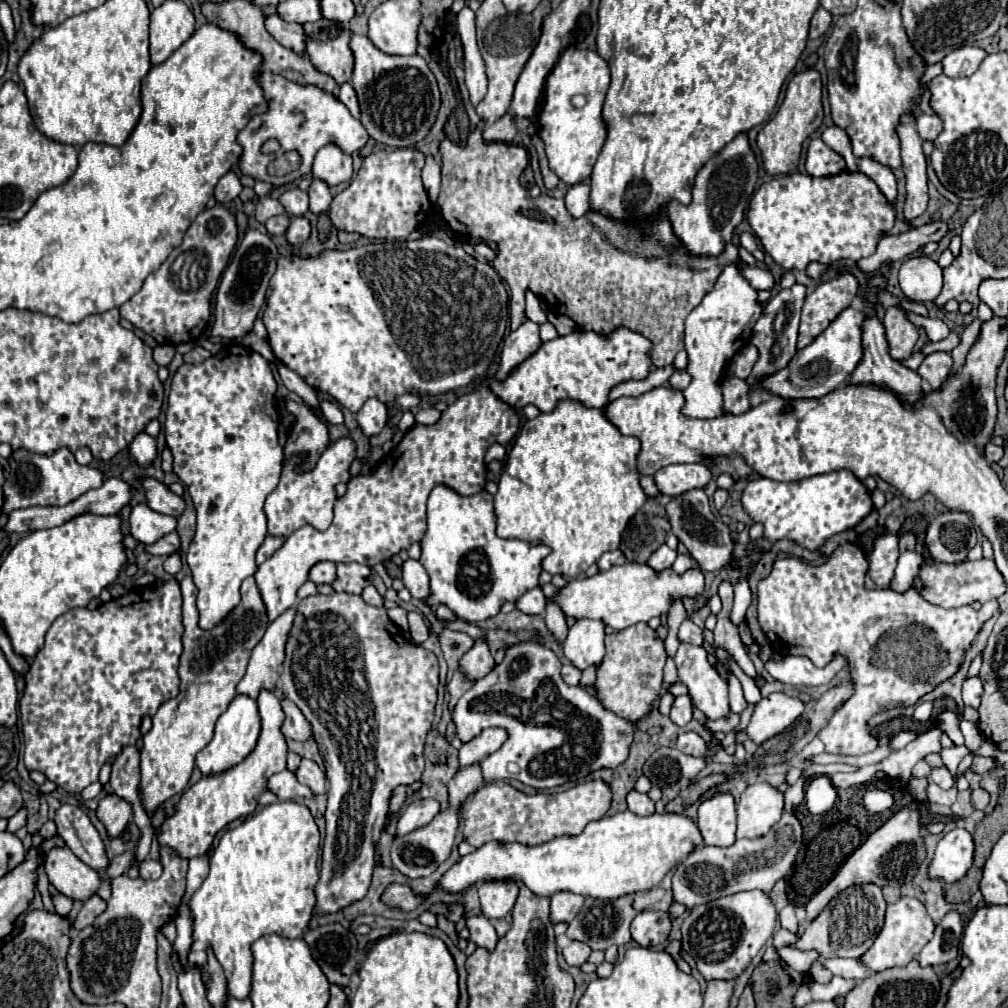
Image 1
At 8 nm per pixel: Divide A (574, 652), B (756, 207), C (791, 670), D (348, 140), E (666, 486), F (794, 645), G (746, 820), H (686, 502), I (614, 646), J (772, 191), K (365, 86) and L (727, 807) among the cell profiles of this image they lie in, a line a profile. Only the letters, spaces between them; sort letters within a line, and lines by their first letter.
A
B J
C
D
E
F
G
H
I
K
L

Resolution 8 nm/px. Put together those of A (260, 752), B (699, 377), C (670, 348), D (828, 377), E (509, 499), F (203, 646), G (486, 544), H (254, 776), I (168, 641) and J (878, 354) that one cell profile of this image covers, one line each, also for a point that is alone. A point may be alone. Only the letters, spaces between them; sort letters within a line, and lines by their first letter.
A H
B
C
D
E
F
G
I
J

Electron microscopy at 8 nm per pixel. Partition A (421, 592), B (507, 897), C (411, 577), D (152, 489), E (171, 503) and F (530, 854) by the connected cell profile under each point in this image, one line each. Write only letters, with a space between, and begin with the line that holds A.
A C
B
D E
F

